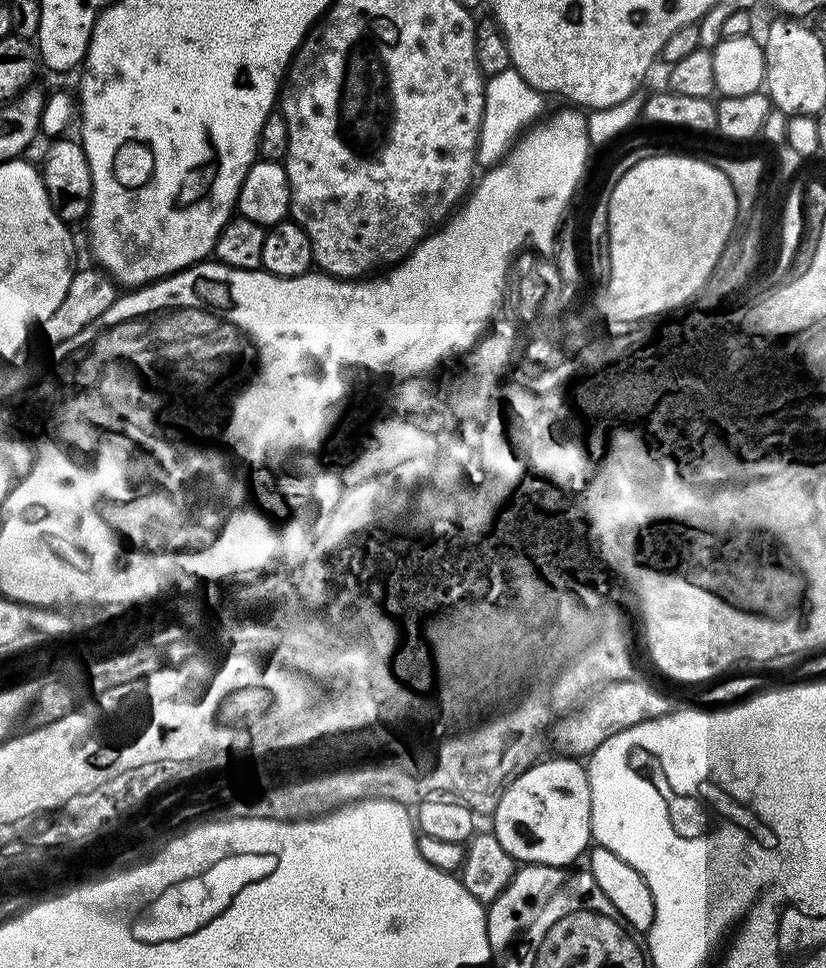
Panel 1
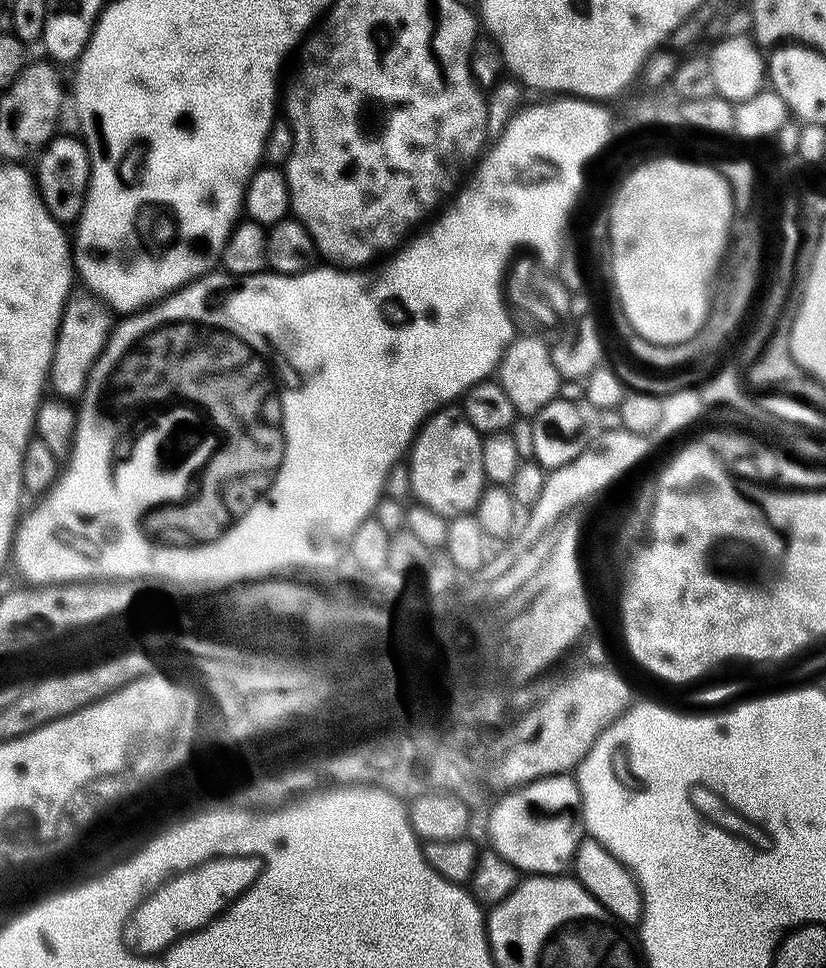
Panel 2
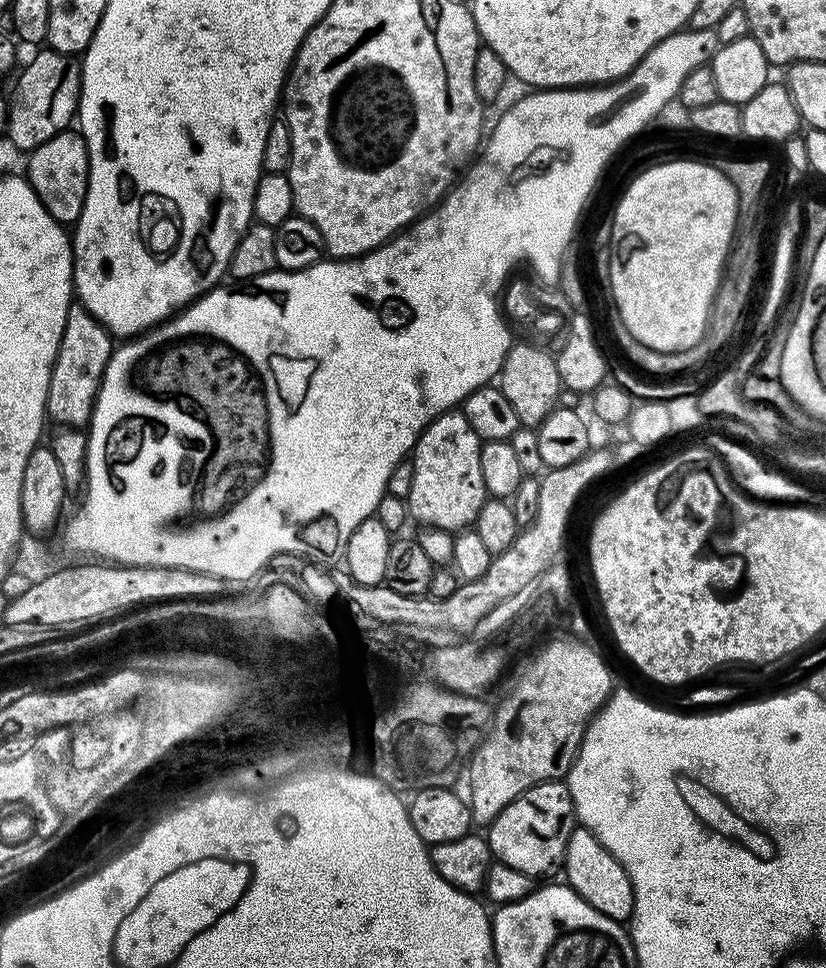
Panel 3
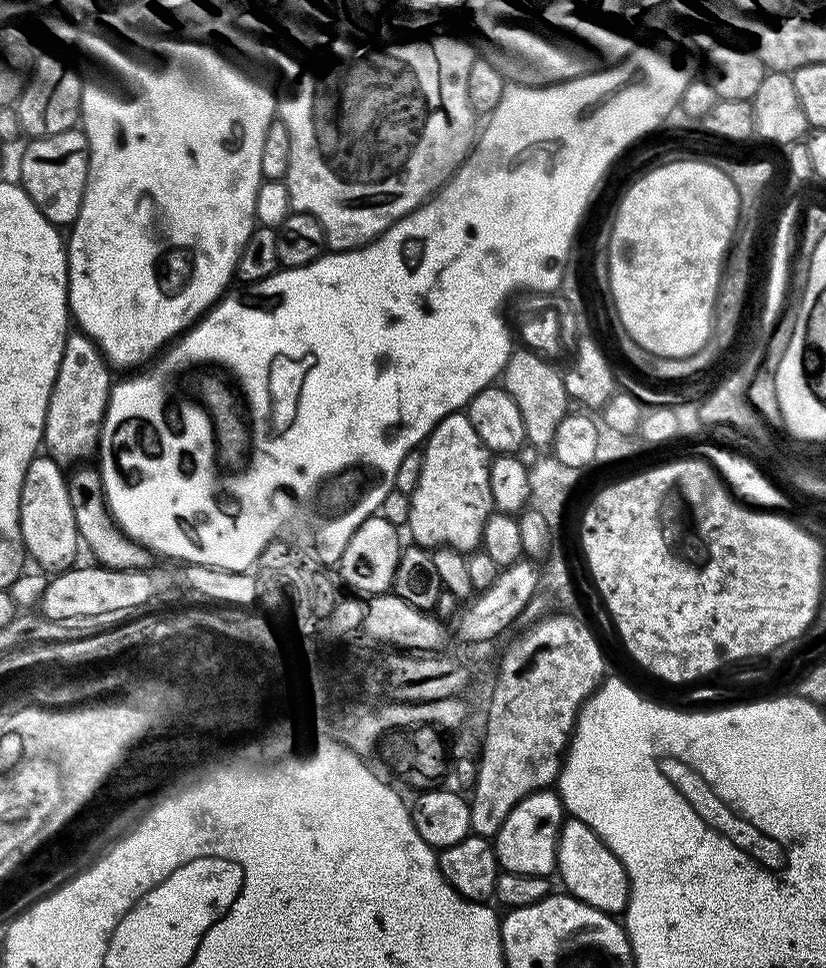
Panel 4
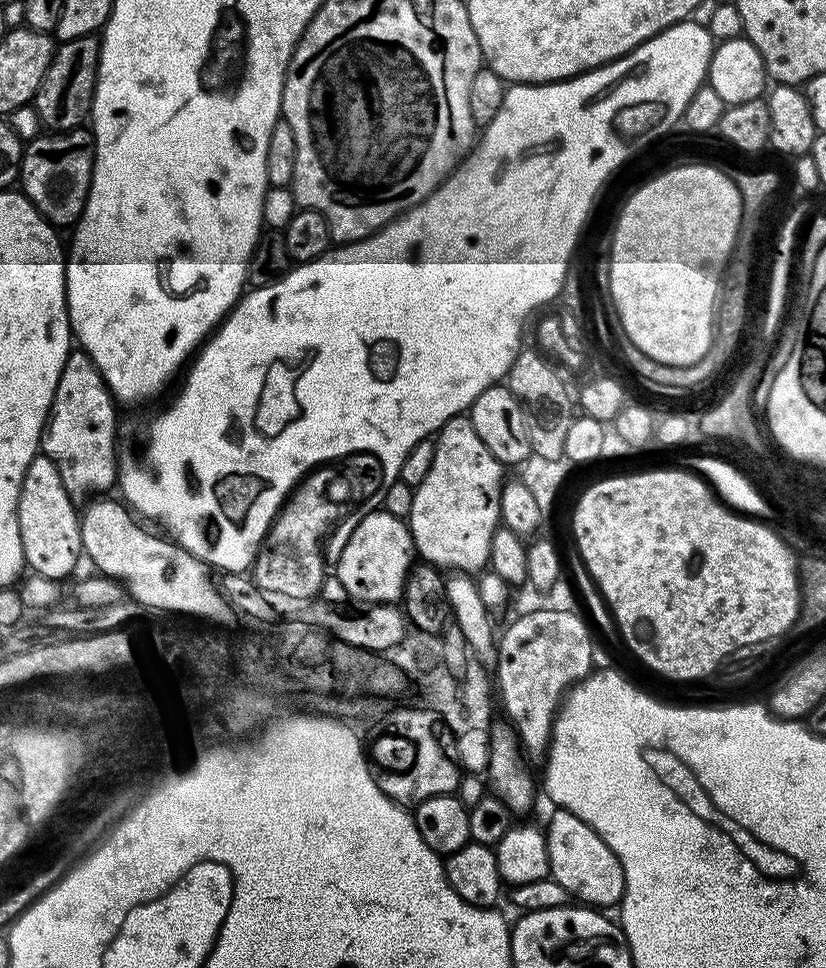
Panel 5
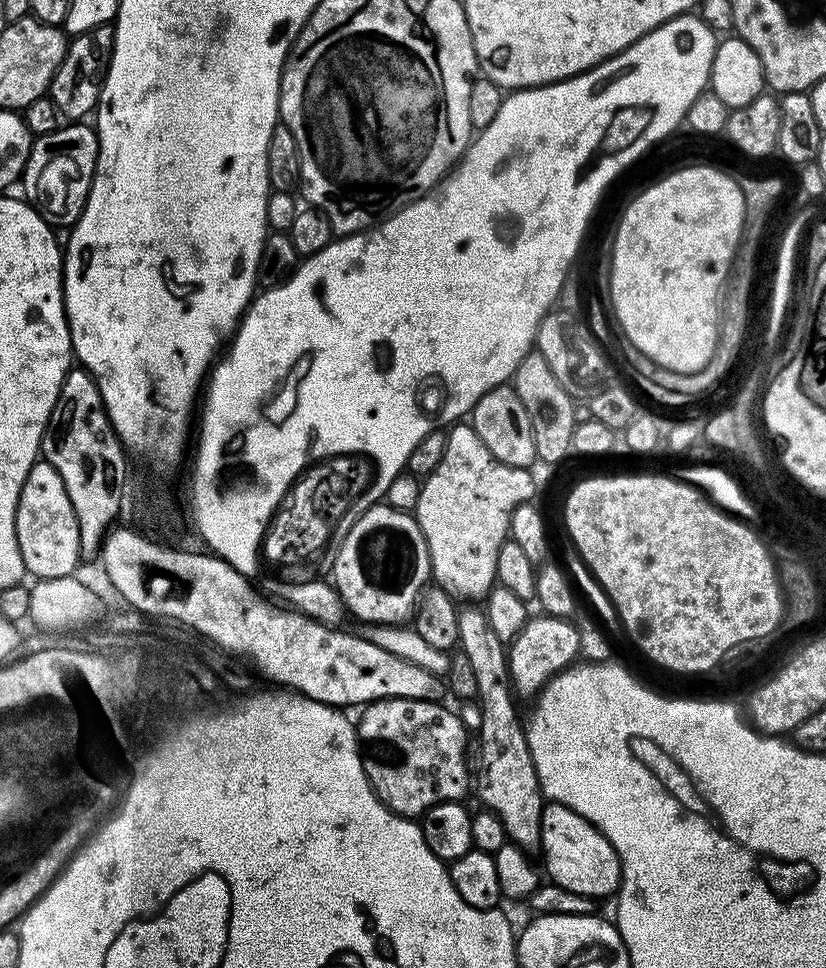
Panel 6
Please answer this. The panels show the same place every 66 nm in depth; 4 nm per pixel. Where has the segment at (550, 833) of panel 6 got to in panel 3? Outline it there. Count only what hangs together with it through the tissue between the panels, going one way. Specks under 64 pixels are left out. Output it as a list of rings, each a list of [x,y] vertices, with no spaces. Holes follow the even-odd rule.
[[[578,826],[570,834],[568,845],[564,851],[562,869],[568,877],[566,883],[579,894],[594,910],[606,914],[606,918],[628,922],[634,910],[634,890],[624,865],[610,854],[608,844],[597,836],[593,829]]]

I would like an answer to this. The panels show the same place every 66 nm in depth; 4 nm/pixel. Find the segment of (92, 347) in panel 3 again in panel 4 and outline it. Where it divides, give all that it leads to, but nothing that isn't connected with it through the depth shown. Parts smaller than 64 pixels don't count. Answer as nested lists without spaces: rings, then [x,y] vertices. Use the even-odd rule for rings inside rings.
[[[73,331],[64,341],[62,362],[58,366],[46,410],[42,441],[47,455],[53,460],[80,460],[92,451],[92,455],[97,451],[106,428],[104,415],[108,409],[108,395],[112,393],[114,383],[114,376],[111,374],[113,375],[96,343],[83,332]]]

